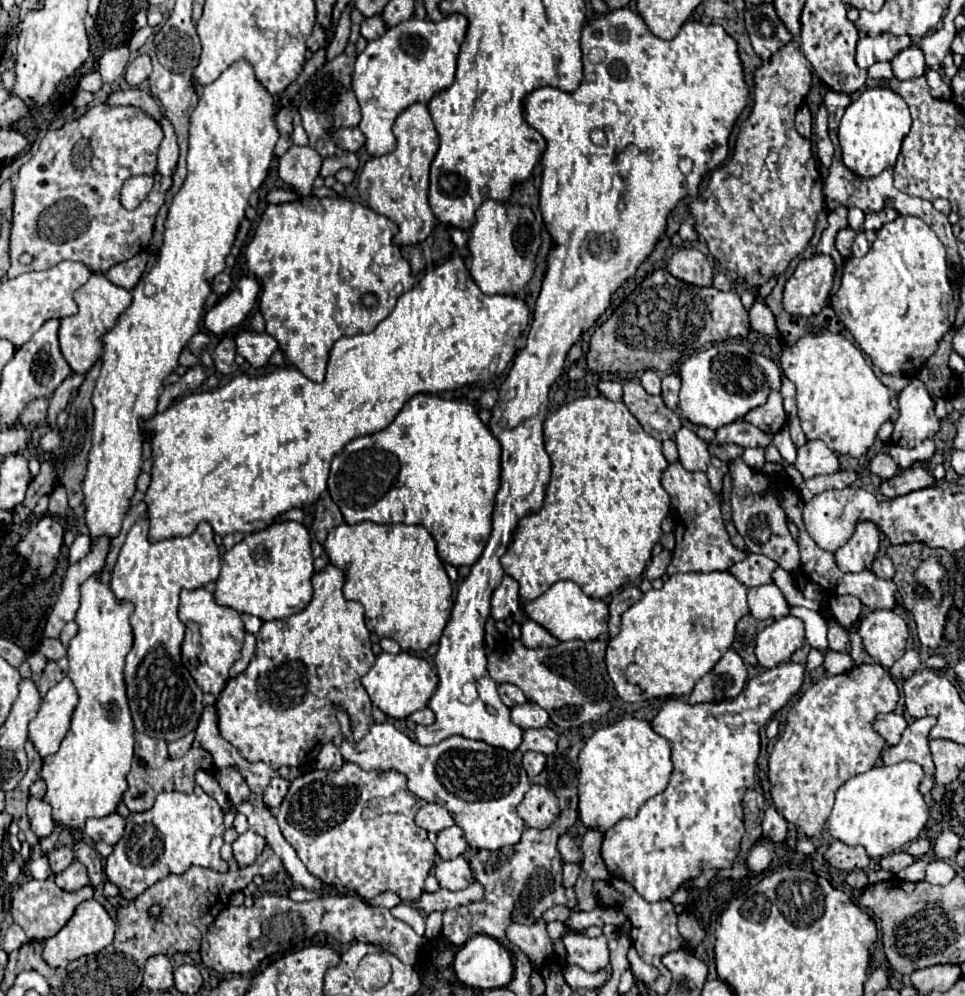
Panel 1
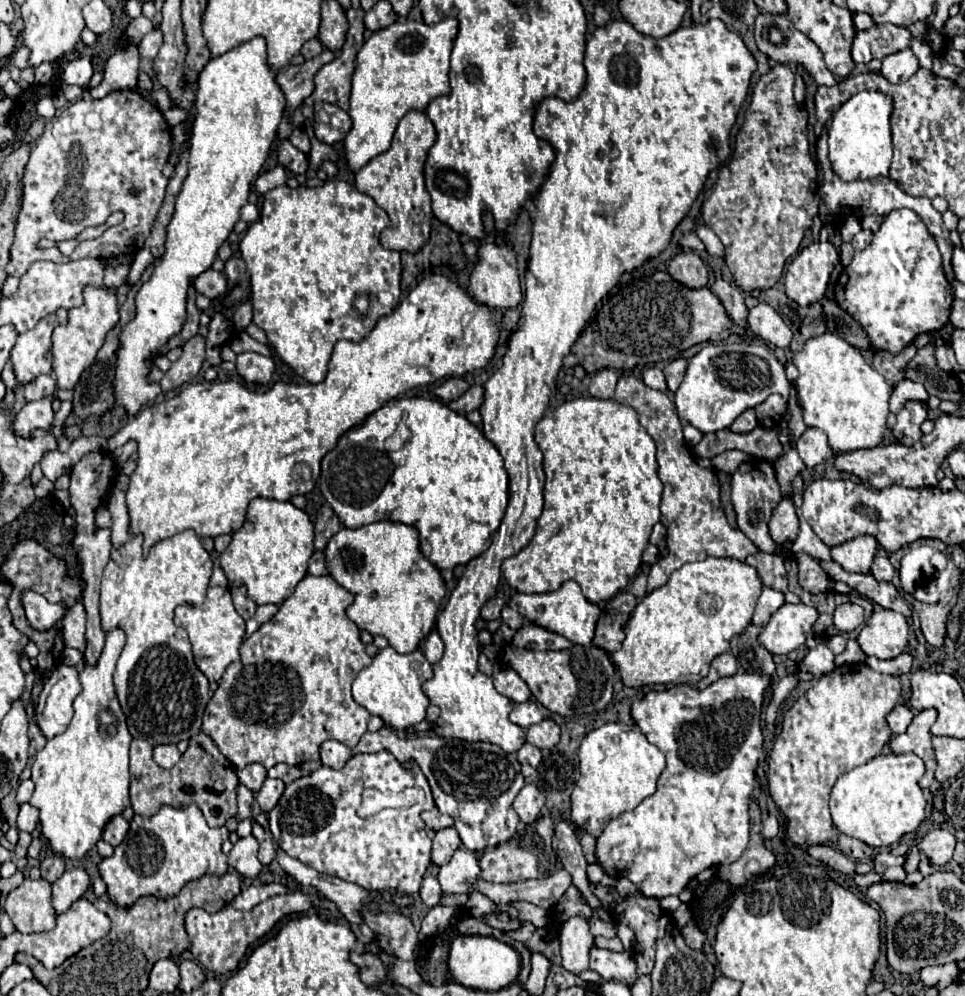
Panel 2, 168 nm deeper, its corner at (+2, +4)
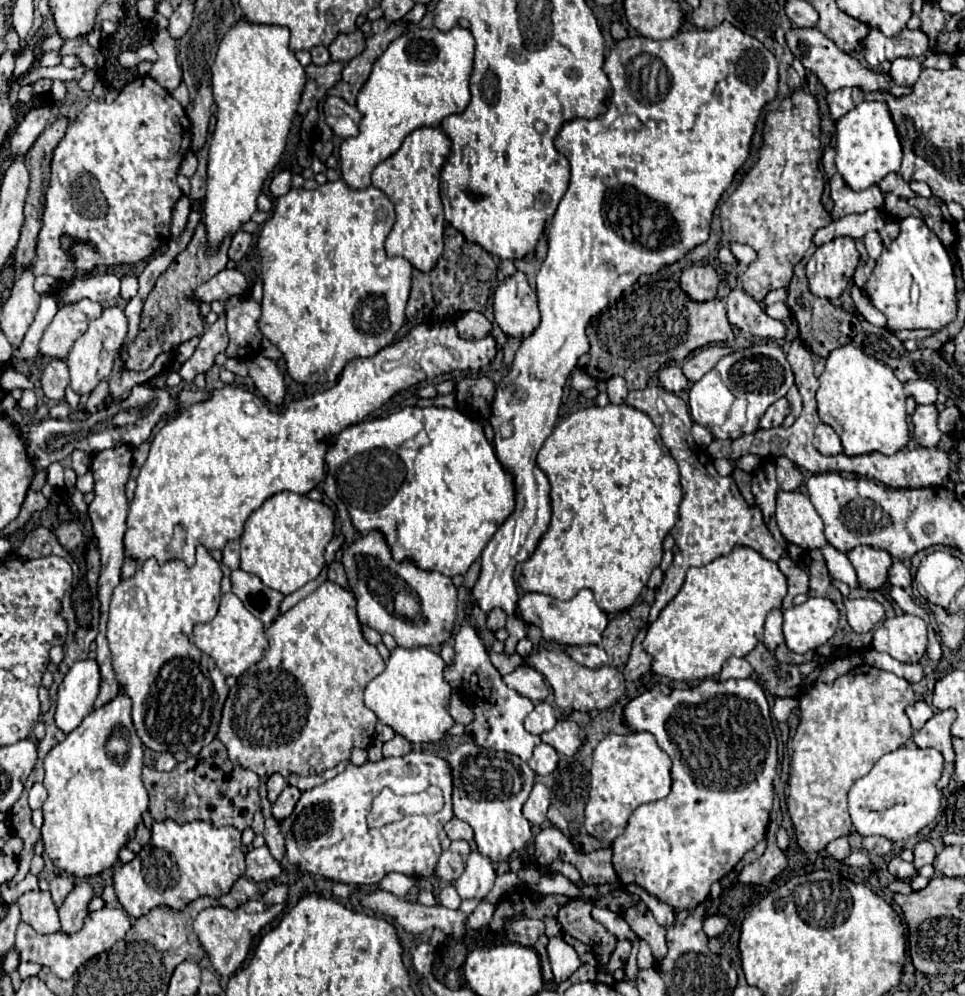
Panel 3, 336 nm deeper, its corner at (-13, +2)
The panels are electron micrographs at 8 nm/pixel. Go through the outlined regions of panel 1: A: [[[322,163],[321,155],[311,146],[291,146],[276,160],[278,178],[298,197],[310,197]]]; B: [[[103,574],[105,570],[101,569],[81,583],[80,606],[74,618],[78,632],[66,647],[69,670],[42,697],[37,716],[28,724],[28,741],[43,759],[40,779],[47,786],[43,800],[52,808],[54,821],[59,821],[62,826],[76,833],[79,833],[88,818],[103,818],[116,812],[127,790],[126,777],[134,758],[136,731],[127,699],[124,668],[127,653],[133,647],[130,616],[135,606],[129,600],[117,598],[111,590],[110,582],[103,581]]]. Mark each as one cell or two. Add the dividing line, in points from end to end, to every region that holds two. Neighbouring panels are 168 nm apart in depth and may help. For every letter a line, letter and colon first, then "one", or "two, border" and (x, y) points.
A: one
B: two, border (67, 675), (76, 690), (77, 703), (72, 711), (68, 730), (58, 748), (43, 759)

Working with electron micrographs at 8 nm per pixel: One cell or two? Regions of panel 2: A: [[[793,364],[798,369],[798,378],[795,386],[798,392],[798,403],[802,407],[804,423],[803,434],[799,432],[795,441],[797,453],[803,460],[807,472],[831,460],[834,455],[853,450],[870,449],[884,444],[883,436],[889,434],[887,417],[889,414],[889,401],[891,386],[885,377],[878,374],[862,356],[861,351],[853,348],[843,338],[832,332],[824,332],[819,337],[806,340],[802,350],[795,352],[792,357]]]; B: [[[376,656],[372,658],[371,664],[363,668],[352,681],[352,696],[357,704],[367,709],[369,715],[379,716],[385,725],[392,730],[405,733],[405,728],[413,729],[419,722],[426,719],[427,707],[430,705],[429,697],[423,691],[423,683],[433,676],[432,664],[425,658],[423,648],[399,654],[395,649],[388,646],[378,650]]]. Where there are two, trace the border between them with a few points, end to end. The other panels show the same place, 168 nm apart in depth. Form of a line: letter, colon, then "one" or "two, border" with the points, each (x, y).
A: two, border (805, 427), (818, 427), (827, 437), (827, 443), (834, 454)
B: one

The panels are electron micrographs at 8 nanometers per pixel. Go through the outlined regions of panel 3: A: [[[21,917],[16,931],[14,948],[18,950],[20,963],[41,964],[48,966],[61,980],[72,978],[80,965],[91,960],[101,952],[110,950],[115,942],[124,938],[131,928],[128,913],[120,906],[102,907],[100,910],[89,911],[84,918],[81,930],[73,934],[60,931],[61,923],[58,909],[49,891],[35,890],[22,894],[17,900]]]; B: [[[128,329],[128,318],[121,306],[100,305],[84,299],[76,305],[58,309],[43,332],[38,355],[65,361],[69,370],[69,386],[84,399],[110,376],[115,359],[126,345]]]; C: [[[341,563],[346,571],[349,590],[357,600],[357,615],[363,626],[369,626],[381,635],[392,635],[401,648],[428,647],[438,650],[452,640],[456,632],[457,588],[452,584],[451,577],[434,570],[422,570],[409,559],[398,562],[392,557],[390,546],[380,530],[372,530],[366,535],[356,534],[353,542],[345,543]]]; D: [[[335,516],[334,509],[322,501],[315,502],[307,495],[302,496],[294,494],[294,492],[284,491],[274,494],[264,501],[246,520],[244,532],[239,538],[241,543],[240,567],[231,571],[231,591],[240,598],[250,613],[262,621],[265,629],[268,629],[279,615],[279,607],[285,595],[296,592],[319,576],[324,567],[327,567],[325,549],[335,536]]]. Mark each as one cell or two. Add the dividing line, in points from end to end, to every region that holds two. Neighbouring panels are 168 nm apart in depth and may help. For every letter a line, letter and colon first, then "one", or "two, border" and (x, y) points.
A: two, border (21, 922), (27, 923), (37, 933), (44, 934), (59, 931)
B: two, border (103, 305), (100, 313), (88, 323), (83, 334), (72, 344), (67, 353), (66, 360)
C: one
D: two, border (239, 569), (241, 568), (253, 573), (265, 585), (284, 595)

